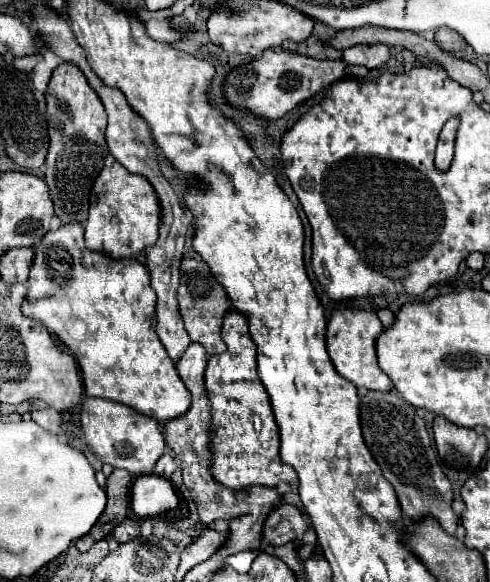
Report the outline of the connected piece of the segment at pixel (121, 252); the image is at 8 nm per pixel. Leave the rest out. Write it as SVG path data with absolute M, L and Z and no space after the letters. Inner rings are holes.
M111 164L101 170L91 194L89 218L85 224L85 246L89 250L107 254L111 258L133 258L145 246L151 246L157 240L161 210L157 210L157 196L145 178L131 174L121 164Z

